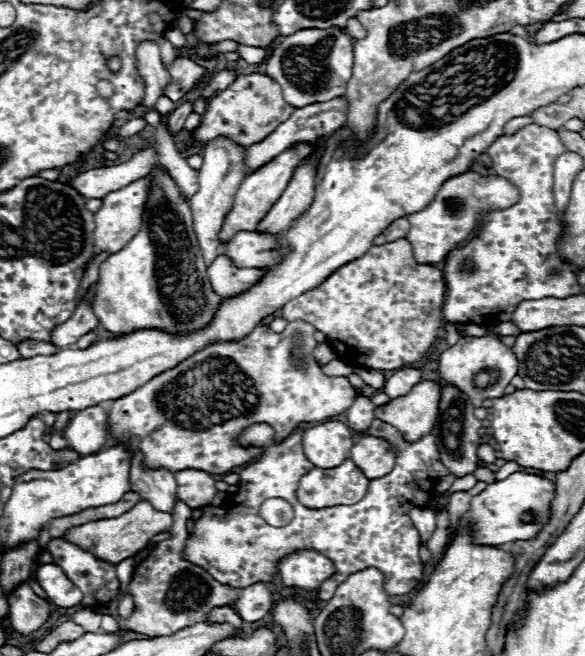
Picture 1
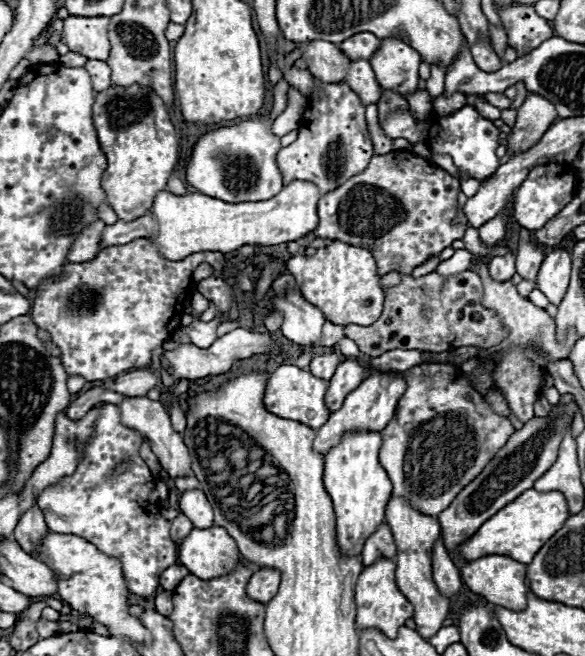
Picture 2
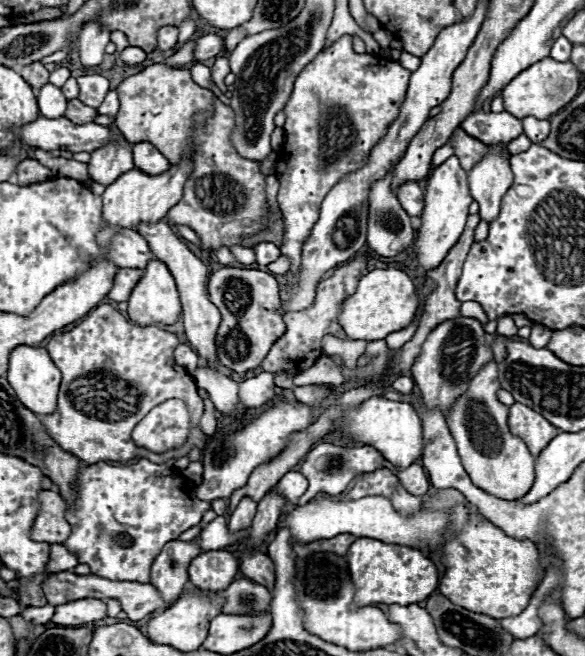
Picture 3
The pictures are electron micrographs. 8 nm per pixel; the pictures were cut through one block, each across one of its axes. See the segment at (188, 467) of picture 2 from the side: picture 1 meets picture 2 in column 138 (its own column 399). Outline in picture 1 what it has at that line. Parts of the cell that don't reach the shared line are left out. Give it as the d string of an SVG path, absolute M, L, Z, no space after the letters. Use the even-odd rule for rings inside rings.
M420 382L408 394L376 408L376 418L396 426L406 442L416 442L428 434L438 418L440 382Z

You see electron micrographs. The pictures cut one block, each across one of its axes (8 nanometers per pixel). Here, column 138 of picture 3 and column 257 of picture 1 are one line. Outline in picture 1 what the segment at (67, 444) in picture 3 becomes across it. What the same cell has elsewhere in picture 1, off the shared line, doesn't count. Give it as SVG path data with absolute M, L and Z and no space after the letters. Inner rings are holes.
M290 322L282 334L270 330L270 326L256 326L240 342L210 344L194 356L180 362L176 368L166 370L134 392L112 402L108 410L108 426L114 440L124 446L128 452L142 452L144 464L148 468L166 468L176 470L208 470L210 474L226 474L234 466L252 462L262 454L262 448L240 448L236 444L238 432L248 428L254 422L268 422L276 434L274 438L284 440L292 428L302 422L320 422L332 416L342 414L356 400L354 386L342 376L324 376L320 366L312 360L312 348L318 342L314 340L314 328L304 322ZM292 332L302 334L300 354L306 360L306 368L300 370L292 364Z

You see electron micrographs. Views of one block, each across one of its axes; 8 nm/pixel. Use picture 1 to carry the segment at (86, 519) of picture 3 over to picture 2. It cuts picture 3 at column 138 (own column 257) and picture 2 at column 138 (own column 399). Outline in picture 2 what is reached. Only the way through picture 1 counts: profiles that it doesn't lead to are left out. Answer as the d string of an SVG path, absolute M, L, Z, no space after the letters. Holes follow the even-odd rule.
M104 404L96 422L96 436L88 440L76 472L48 486L38 498L38 508L46 516L46 526L56 534L74 534L92 542L100 552L122 562L128 590L138 596L156 594L160 574L178 564L178 548L170 540L170 520L162 516L164 508L150 502L156 480L150 468L138 456L142 434L122 426L120 408ZM128 462L128 470L116 476L116 468Z

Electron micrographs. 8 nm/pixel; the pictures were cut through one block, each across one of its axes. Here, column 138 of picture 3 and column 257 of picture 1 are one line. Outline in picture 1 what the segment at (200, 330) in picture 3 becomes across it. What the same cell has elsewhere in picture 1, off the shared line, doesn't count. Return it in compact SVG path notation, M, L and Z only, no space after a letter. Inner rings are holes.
M304 164L300 166L278 202L268 210L268 214L256 226L256 232L264 234L280 234L286 230L314 200L316 188L316 166Z

